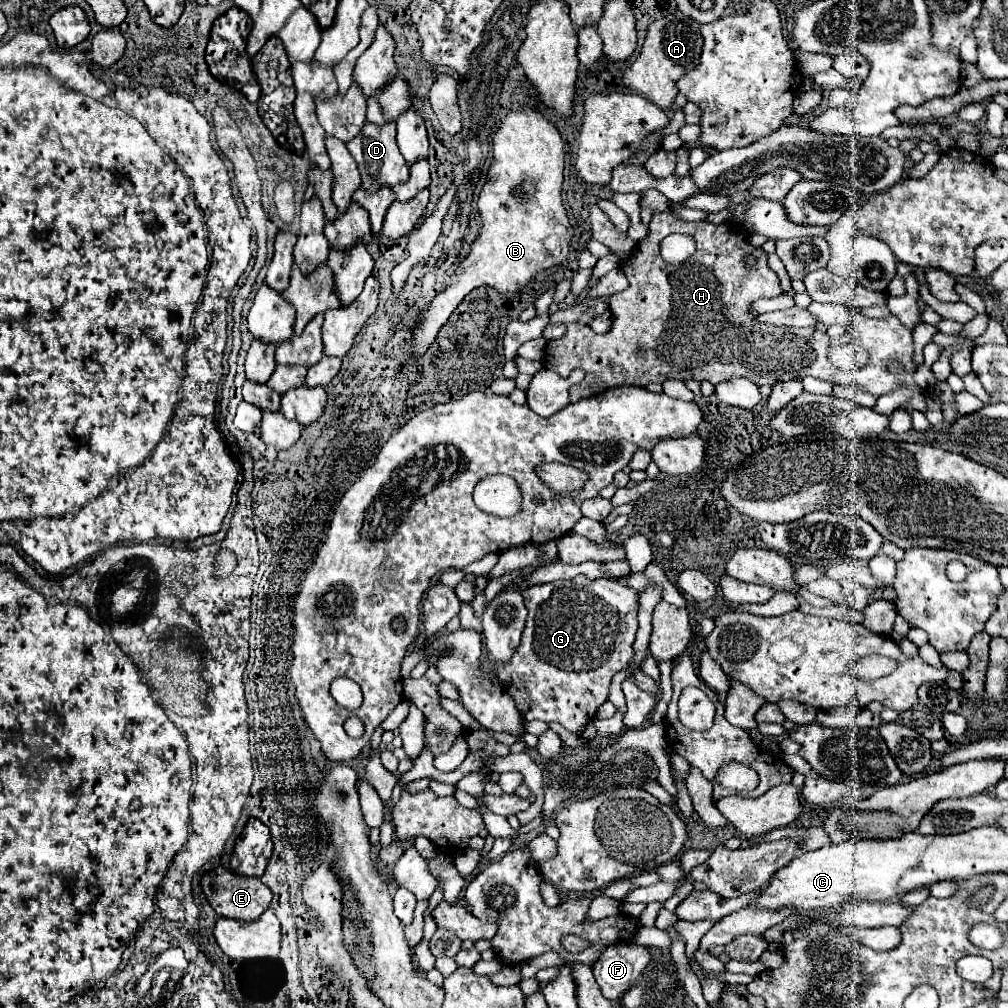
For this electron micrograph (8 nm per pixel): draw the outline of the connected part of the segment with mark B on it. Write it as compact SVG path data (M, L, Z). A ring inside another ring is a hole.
M521 109L509 113L503 121L497 133L493 135L493 163L489 169L489 179L479 195L479 213L483 221L483 229L479 239L471 245L469 257L457 267L455 275L449 281L449 287L439 293L427 311L421 313L421 319L415 325L415 339L411 345L413 355L423 355L429 345L433 343L437 331L449 315L457 309L457 305L465 299L467 293L481 285L495 287L501 293L521 293L527 289L529 281L533 281L543 269L555 267L559 263L565 263L571 249L571 223L567 217L567 211L563 207L561 199L561 185L563 185L563 169L565 169L565 149L563 141L559 137L559 131L555 125L537 113L535 109Z

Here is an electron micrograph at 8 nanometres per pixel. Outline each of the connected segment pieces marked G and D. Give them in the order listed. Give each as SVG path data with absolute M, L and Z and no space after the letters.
M575 577L571 581L553 581L533 585L521 591L529 611L521 643L509 665L497 665L497 677L507 693L513 697L525 721L541 719L545 723L561 723L571 733L581 733L583 727L595 717L597 709L609 699L611 677L621 671L631 655L637 631L637 599L639 593L623 587L613 579L587 579Z
M365 123L363 131L347 143L347 149L349 149L351 157L357 161L357 167L361 173L361 189L375 191L381 187L395 187L409 179L409 167L397 149L395 135L397 135L395 123L387 123L387 125Z

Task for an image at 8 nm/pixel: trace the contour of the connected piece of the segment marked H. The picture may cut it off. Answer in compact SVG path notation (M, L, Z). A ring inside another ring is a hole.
M667 209L667 211L663 211L663 213L653 213L653 219L651 219L651 225L649 225L649 235L647 235L647 239L645 239L643 243L639 243L639 245L635 247L635 251L625 259L621 271L625 273L625 277L627 277L627 281L629 281L629 287L627 287L625 291L621 291L621 293L611 295L611 309L613 309L613 327L611 327L611 331L607 331L605 335L597 335L597 333L593 333L593 331L591 331L589 327L585 327L585 325L571 323L571 325L567 325L567 333L565 333L561 339L547 341L547 349L545 349L545 367L547 367L547 369L559 373L561 377L569 377L569 373L571 373L573 369L583 369L583 371L585 371L583 381L577 383L577 385L571 385L571 389L569 389L569 395L571 395L571 401L573 401L573 403L577 403L577 401L581 401L581 399L587 399L587 397L593 397L593 395L597 395L597 393L603 393L605 389L617 387L617 385L637 385L637 387L645 387L647 383L653 383L653 381L655 381L655 383L663 383L665 379L669 379L669 375L671 375L671 379L679 379L679 381L685 381L685 379L693 377L695 381L709 381L709 383L713 383L713 385L717 385L717 383L721 383L721 381L727 381L727 379L731 379L731 377L747 377L747 379L751 379L751 381L757 383L757 385L773 385L773 383L777 383L777 381L789 381L789 379L797 379L797 381L799 381L799 379L803 379L805 375L811 375L811 377L817 377L817 379L825 379L825 381L829 381L829 383L833 383L833 385L859 383L859 385L863 385L867 391L871 391L875 397L881 397L883 393L895 391L895 389L899 387L899 381L907 381L907 383L911 383L911 387L913 387L915 391L913 391L911 403L909 403L905 409L907 409L907 411L911 411L911 409L925 411L925 393L923 393L923 391L917 391L919 387L917 387L915 381L913 381L913 373L915 373L915 365L913 365L913 335L911 335L913 331L907 329L907 327L903 327L901 321L899 321L895 315L889 315L887 319L869 319L869 317L857 313L855 319L853 319L853 325L847 327L847 331L843 333L843 339L837 339L837 341L843 341L843 343L859 343L861 347L865 347L865 349L869 351L869 363L867 363L863 369L859 369L859 371L841 371L839 367L835 367L835 365L827 359L827 349L829 349L829 345L831 345L827 333L819 333L819 331L813 329L813 327L807 327L807 329L791 329L791 327L781 327L781 325L765 325L765 323L757 321L755 317L749 317L749 313L751 313L751 303L753 303L753 301L757 301L757 299L761 299L761 297L775 297L775 295L781 293L781 287L779 287L779 277L777 277L777 273L771 271L771 267L767 265L767 253L765 253L763 249L755 249L755 247L749 243L749 233L747 233L743 227L739 227L737 223L733 223L733 221L715 225L715 223L707 223L707 221L683 221L683 219L679 219L671 209ZM671 233L685 233L685 235L693 237L695 243L697 243L697 251L695 251L685 263L669 265L669 263L665 263L665 259L661 257L659 245L661 245L661 241L663 241L667 235L671 235ZM747 255L755 255L755 265L753 265L753 267L749 267L749 265L745 263L745 257L747 257ZM883 359L889 359L889 363L891 363L891 361L903 363L903 373L907 373L907 375L893 375L893 373L889 373L889 371L883 367Z

